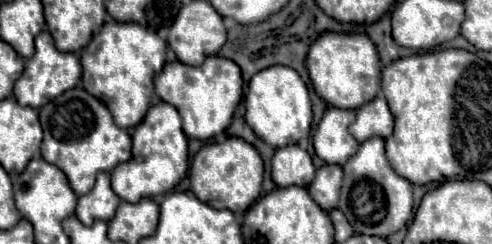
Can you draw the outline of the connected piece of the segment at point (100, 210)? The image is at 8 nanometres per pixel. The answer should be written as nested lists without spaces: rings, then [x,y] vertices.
[[[99,172],[93,190],[77,200],[75,216],[85,226],[89,226],[89,218],[107,222],[113,218],[113,212],[117,210],[117,206],[119,206],[119,196],[111,190],[109,176],[105,172]]]

